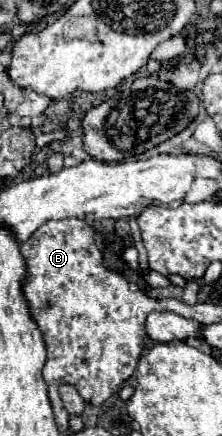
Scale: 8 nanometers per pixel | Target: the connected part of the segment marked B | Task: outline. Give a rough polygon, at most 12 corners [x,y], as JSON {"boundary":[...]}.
{"boundary":[[74,217],[22,243],[46,383],[102,405],[166,309]]}

